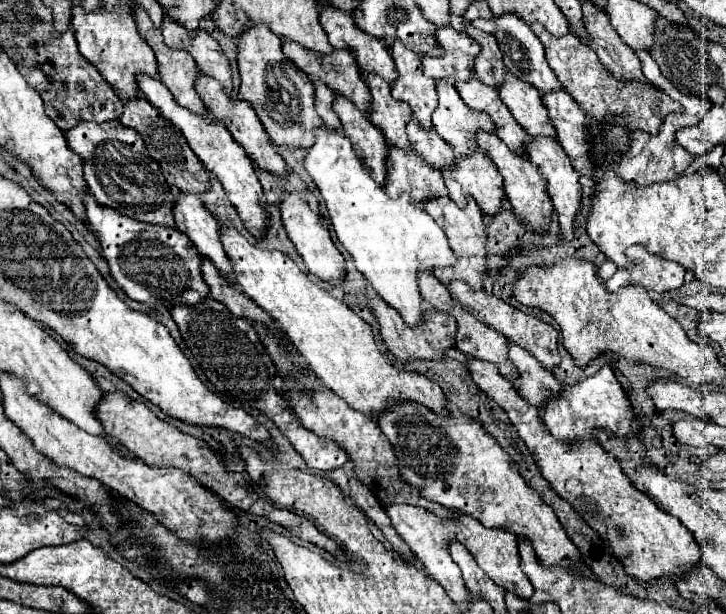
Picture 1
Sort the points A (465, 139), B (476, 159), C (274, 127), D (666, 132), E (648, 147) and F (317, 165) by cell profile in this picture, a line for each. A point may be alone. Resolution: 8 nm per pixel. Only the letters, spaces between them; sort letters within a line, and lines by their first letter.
A
B
C
D E
F

